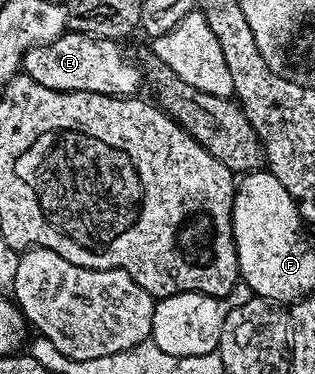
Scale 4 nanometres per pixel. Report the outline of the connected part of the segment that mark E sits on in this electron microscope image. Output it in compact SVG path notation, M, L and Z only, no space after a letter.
M65 31L60 37L43 45L35 45L24 53L22 69L34 83L42 83L42 87L50 87L54 91L73 93L101 93L111 97L131 97L139 94L142 73L124 54L119 40L107 40L89 37L86 34Z

